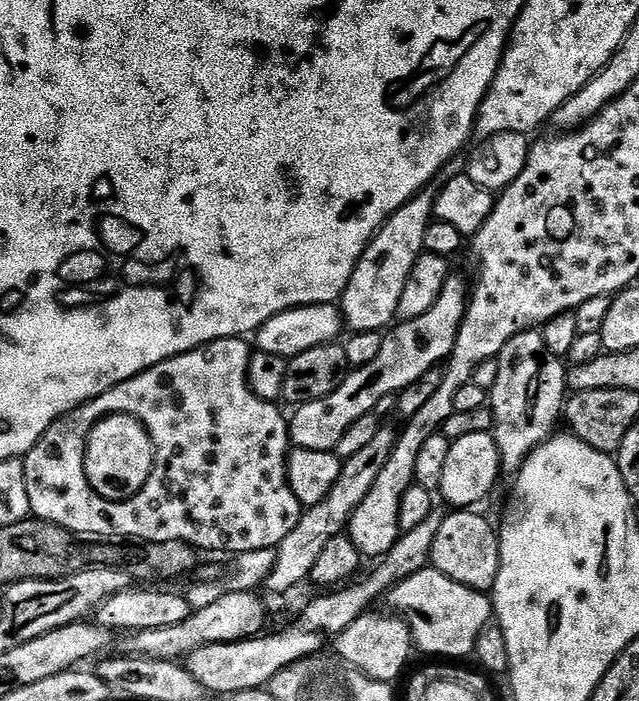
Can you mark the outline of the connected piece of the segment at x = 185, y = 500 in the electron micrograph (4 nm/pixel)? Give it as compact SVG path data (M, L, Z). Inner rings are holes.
M239 336L222 338L209 344L203 344L200 348L195 348L189 352L178 354L169 360L163 360L158 366L148 368L142 374L130 378L113 388L105 388L101 396L93 396L88 403L81 408L76 408L72 412L67 412L65 416L59 416L52 425L42 434L42 438L23 457L24 477L26 478L26 494L30 498L32 507L31 515L37 520L45 520L51 524L57 524L68 532L75 532L84 538L117 538L130 542L143 542L146 544L165 544L166 542L182 542L189 544L191 548L208 552L232 552L239 554L248 551L262 550L263 548L276 548L284 541L286 534L298 526L302 515L302 505L300 499L294 494L294 490L288 485L288 453L290 451L290 424L282 413L276 409L277 405L271 400L263 400L250 390L248 385L248 363L254 351L253 345L247 339ZM112 415L130 415L135 419L143 421L148 430L148 434L153 442L155 460L153 470L149 480L142 486L136 496L130 497L120 503L108 501L100 497L87 480L87 472L84 469L84 458L87 454L87 440L91 430L100 420Z

